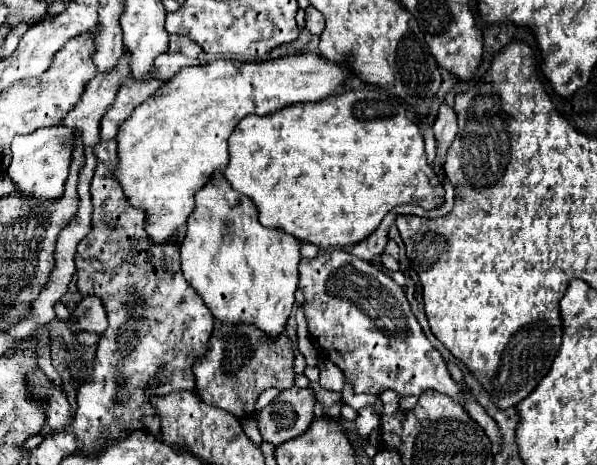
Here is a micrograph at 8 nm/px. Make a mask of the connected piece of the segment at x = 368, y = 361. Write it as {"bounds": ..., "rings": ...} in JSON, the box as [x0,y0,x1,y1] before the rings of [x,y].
{"bounds":[299,250,469,406],"rings":[[[333,250],[331,254],[321,252],[311,260],[303,260],[299,266],[299,288],[305,296],[303,308],[309,336],[317,340],[321,354],[343,370],[345,378],[353,384],[355,394],[367,392],[379,396],[383,390],[395,390],[401,396],[421,396],[421,392],[433,388],[463,406],[463,398],[469,390],[451,378],[445,360],[427,340],[415,314],[411,312],[405,292],[391,280],[389,274],[383,274],[371,262],[365,262],[345,250]]]}

